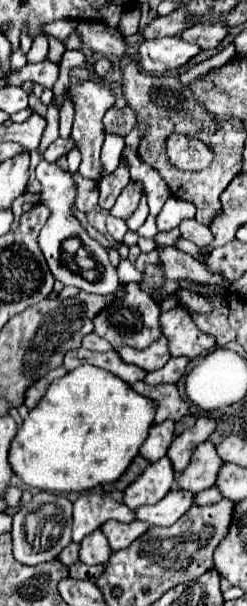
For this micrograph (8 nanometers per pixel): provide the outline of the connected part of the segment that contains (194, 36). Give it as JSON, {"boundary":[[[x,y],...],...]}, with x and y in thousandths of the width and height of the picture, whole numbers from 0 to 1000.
{"boundary":[[[806,38],[806,41],[749,48],[733,54],[733,64],[757,71],[789,71],[814,81],[870,81],[903,68],[919,51],[927,51],[927,45],[895,41],[895,38],[870,38],[870,41]]]}

